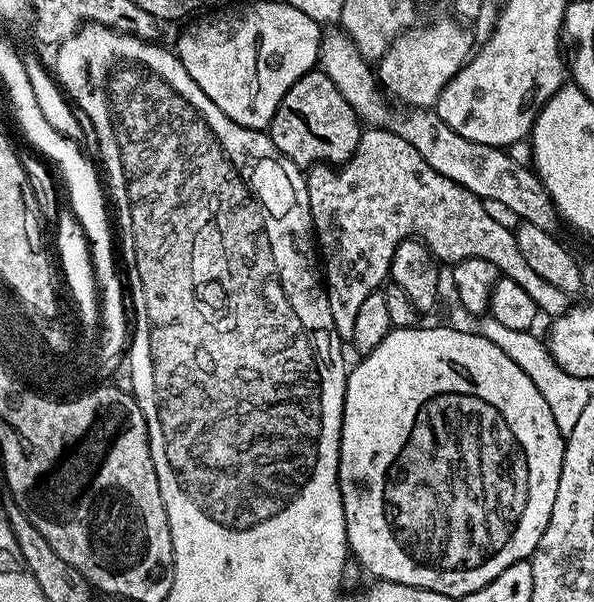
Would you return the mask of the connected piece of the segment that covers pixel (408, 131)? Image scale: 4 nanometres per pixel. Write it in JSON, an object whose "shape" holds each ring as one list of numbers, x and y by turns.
{"shape":[[340,29,326,30,322,34,319,67,327,77,331,77,331,81,335,81,335,89,339,89,339,93,343,93,343,97,347,97,347,101,358,119,374,127,384,127,387,131,394,131,399,137,403,137,403,141,415,145,415,149,419,149,419,157,423,157,423,161,427,161,427,165,431,165,431,169,435,169,435,173,443,173,443,177,463,185,463,189,475,193,481,200,490,198,507,205,507,208,517,215,518,220,531,225,539,225,539,229,550,233,558,230,556,228,557,223,559,224,557,210,547,189,541,184,541,179,537,176,536,171,524,163,516,163,509,155,508,150,491,145,479,145,479,141,467,141,467,137,459,137,459,133,455,133,455,129,451,129,451,125,447,125,438,117,436,110,397,109,401,111,392,111,385,104,386,96,383,94,376,70,371,66,370,60,365,59,359,53,357,46,349,40,344,31]]}

